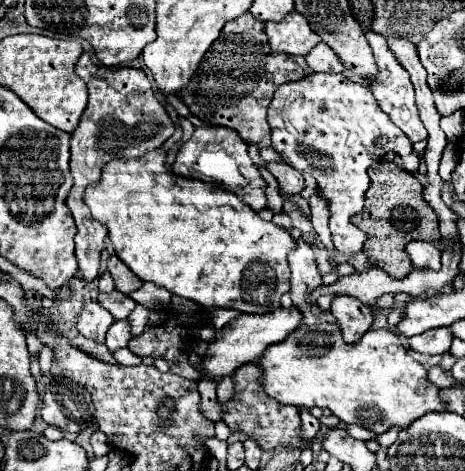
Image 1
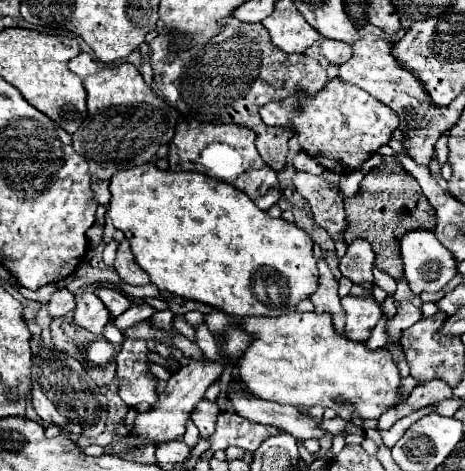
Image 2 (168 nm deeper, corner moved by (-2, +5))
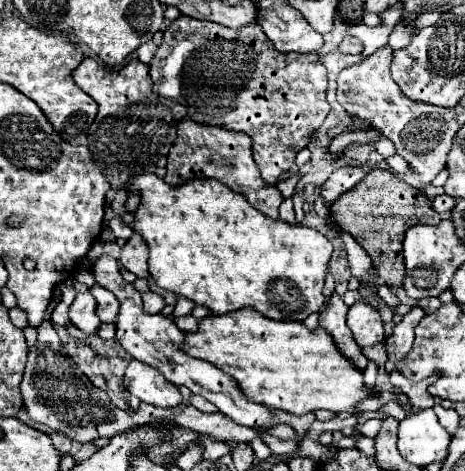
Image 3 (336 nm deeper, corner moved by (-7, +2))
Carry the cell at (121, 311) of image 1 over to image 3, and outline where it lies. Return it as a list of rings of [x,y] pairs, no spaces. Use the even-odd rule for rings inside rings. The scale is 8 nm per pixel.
[[[91,287],[91,295],[97,301],[97,315],[103,323],[115,323],[117,313],[119,313],[119,299],[115,299],[115,295],[111,295],[111,291],[107,291],[105,287]]]

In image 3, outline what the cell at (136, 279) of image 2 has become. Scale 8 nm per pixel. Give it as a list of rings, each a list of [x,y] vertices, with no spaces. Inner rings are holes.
[[[133,235],[131,239],[127,239],[125,247],[121,249],[121,265],[135,273],[135,277],[139,279],[149,279],[149,271],[147,271],[147,259],[149,259],[149,251],[147,251],[147,245],[145,241],[139,237],[139,235]]]

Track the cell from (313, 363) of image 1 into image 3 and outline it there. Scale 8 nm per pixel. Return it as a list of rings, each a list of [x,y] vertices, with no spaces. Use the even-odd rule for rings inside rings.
[[[251,307],[221,317],[205,317],[199,321],[197,333],[187,333],[183,351],[231,375],[247,399],[295,415],[317,409],[355,413],[363,399],[379,395],[379,391],[367,389],[363,371],[355,371],[351,361],[339,355],[339,347],[331,343],[327,331],[321,327],[311,331],[295,321],[273,321]]]

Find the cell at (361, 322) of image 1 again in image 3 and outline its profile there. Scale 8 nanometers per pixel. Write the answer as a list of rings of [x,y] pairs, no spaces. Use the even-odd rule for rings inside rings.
[[[357,301],[349,307],[347,325],[359,347],[371,347],[385,339],[385,329],[379,311],[365,301]]]

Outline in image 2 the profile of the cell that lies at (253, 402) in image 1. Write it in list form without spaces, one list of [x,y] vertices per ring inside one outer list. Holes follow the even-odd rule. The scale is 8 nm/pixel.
[[[228,400],[228,412],[218,416],[216,432],[208,438],[208,442],[212,452],[220,448],[224,450],[228,446],[238,446],[254,452],[262,444],[262,440],[266,440],[266,436],[274,436],[274,434],[278,434],[278,428],[254,424],[254,422],[242,420],[240,416],[234,416],[234,410],[230,408],[230,400]]]

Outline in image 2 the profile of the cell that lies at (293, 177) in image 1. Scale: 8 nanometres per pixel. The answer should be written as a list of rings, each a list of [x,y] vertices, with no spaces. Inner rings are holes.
[[[296,172],[294,188],[306,200],[314,212],[314,220],[322,226],[332,240],[344,240],[346,216],[344,216],[344,198],[338,184],[326,182],[322,176]]]

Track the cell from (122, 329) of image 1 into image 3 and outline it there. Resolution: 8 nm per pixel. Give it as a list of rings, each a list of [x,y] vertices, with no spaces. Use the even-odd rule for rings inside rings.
[[[143,293],[143,311],[155,315],[163,307],[165,307],[165,301],[163,301],[161,295],[157,295],[157,293]]]

